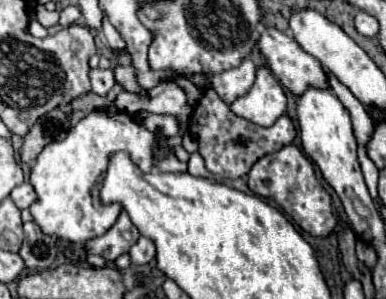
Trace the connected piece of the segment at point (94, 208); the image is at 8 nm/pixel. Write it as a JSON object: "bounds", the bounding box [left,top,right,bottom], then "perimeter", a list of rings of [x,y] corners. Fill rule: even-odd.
{"bounds":[30,109,156,243],"perimeter":[[[96,109],[96,111],[92,111],[88,117],[78,121],[78,125],[66,135],[66,139],[46,145],[44,151],[36,157],[36,161],[32,165],[32,175],[30,175],[30,183],[38,195],[38,203],[34,203],[30,207],[34,221],[40,225],[40,229],[46,235],[56,235],[56,237],[68,239],[72,243],[88,241],[88,239],[94,239],[94,237],[106,233],[116,223],[116,219],[122,211],[120,203],[104,205],[100,201],[102,175],[108,169],[110,157],[116,151],[126,151],[130,155],[130,159],[134,161],[134,165],[138,165],[138,169],[142,169],[142,173],[150,173],[150,169],[154,167],[154,145],[156,145],[156,135],[152,131],[148,131],[142,123],[138,123],[130,113],[120,111],[120,109],[114,109],[114,111]]]}

